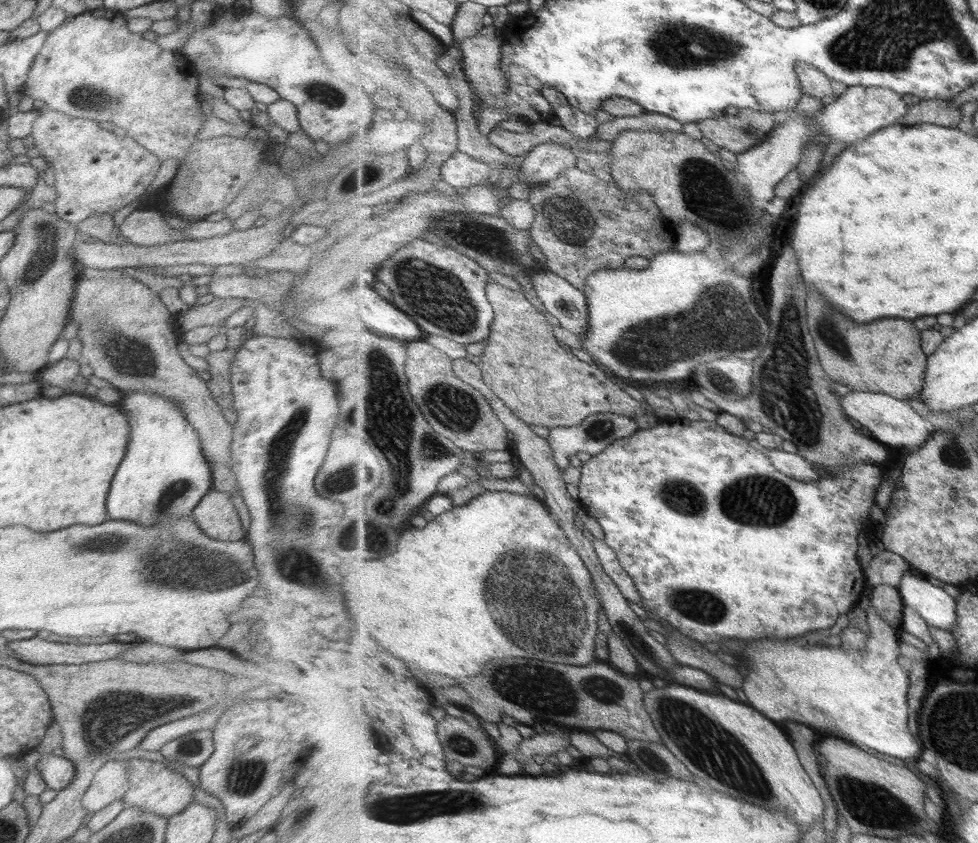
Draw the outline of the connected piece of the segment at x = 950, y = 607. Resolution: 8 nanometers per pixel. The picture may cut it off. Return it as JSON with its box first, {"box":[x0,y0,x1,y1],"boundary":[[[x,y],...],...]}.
{"box":[899,571,958,632],"boundary":[[[917,571],[904,574],[899,585],[904,602],[914,607],[932,626],[952,632],[958,626],[958,601],[943,587],[935,586]]]}

